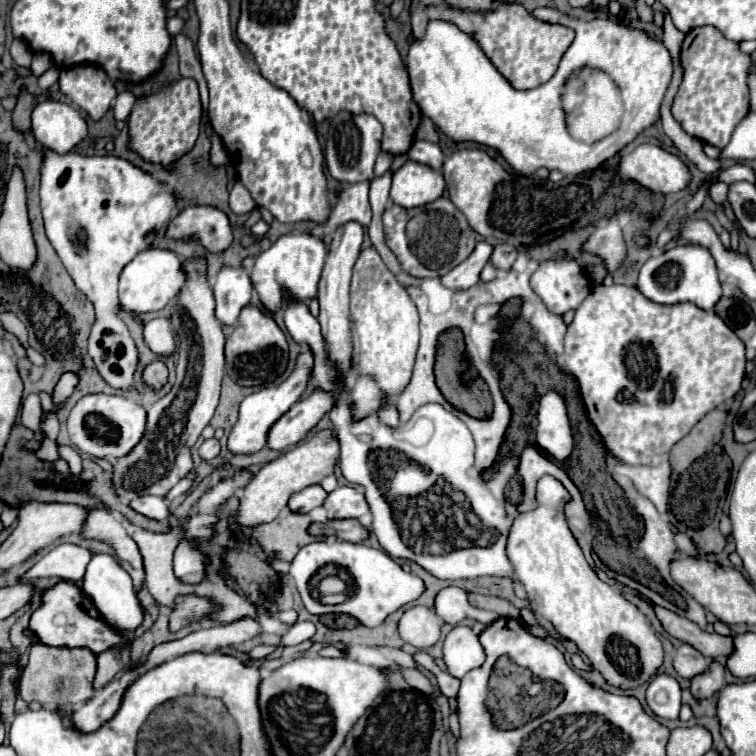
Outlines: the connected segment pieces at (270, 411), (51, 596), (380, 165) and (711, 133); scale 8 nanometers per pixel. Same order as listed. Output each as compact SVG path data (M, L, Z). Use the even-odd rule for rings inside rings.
M302 351L302 355L298 357L298 365L296 365L294 373L284 383L280 383L276 389L256 391L256 393L248 395L240 403L240 417L238 417L236 425L232 427L232 431L228 435L228 443L226 443L226 447L228 447L228 451L232 455L252 455L252 453L260 451L266 445L266 433L268 433L268 429L272 427L272 423L280 415L284 415L300 399L302 391L306 389L310 371L312 371L312 353L310 351Z
M60 581L48 589L42 591L42 605L32 613L30 617L30 629L44 645L52 647L86 647L92 649L92 653L100 655L104 649L112 649L112 645L124 645L124 637L116 633L98 613L90 597L78 589L74 583Z
M381 151L376 159L374 166L374 173L376 175L382 175L388 171L392 165L394 156L388 152Z
M708 25L696 27L686 35L682 43L680 63L684 69L684 79L674 97L674 119L688 135L700 139L702 143L724 149L732 137L734 127L750 111L748 75L752 71L752 57L748 53L742 53L736 41L726 39L716 27Z

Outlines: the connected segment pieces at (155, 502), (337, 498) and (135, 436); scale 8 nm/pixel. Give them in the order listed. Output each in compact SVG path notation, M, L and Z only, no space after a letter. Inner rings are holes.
M144 495L144 497L136 497L130 501L130 507L134 511L138 511L140 515L146 515L150 519L156 519L156 521L164 521L168 519L168 507L164 503L162 497L156 497L156 495Z
M338 487L328 495L322 507L330 513L328 519L358 519L368 511L364 495L356 493L352 487Z
M90 393L84 395L68 417L68 433L72 443L90 455L96 457L122 457L132 451L132 447L140 441L146 425L146 411L142 405L122 397L122 395L104 395L104 393Z

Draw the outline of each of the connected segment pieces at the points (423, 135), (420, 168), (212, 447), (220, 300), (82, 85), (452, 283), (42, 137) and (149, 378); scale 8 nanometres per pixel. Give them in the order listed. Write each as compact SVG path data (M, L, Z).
M424 117L424 119L422 119L422 123L420 123L418 131L416 131L416 137L418 137L418 139L432 141L432 143L438 143L438 133L436 133L436 127L434 127L434 123L432 123L428 117Z
M408 159L392 177L390 199L400 207L410 209L436 201L444 189L446 183L440 171Z
M206 439L202 445L200 445L200 457L202 459L206 459L206 461L210 461L210 459L214 459L214 457L218 457L218 453L220 453L220 443L218 443L218 439Z
M224 267L220 269L214 283L216 299L216 319L224 325L236 325L240 309L250 305L252 283L248 271L242 267Z
M76 65L60 69L60 91L70 97L74 105L84 109L94 121L110 109L116 97L116 87L108 75L96 65Z
M480 241L466 261L462 261L458 267L454 267L452 271L448 271L440 279L442 285L446 285L452 291L466 291L466 289L474 287L480 281L480 271L488 263L488 259L492 255L492 249L494 247L490 243Z
M42 101L32 111L32 129L40 145L68 153L88 133L86 119L68 103Z
M156 361L144 369L144 381L152 387L162 387L166 383L166 377L168 377L168 371L164 361Z

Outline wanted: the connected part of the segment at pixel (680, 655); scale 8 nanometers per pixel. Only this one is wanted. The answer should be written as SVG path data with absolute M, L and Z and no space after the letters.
M684 643L676 649L676 657L674 657L674 669L680 677L684 679L692 679L700 673L706 673L710 665L710 659L706 659L698 649L692 649L692 645Z

